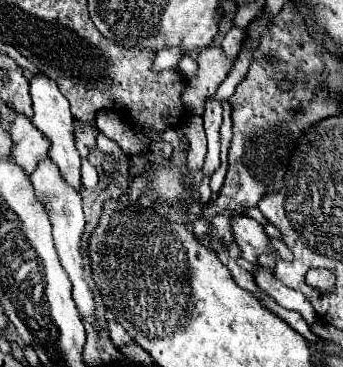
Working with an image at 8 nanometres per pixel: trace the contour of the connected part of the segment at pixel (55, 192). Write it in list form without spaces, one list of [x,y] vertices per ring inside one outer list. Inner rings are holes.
[[[41,156],[37,164],[39,166],[35,166],[35,170],[31,174],[31,182],[35,186],[37,196],[43,200],[43,206],[47,208],[47,214],[49,214],[49,220],[51,220],[51,226],[53,226],[53,238],[55,238],[57,254],[59,254],[59,258],[63,262],[63,268],[67,270],[67,274],[71,278],[71,284],[73,284],[75,304],[79,306],[81,318],[87,318],[89,322],[97,324],[97,320],[93,316],[95,300],[93,300],[91,290],[89,290],[89,286],[85,282],[85,276],[83,276],[83,260],[81,260],[81,252],[79,252],[79,240],[81,240],[83,226],[85,226],[85,216],[83,216],[83,208],[81,208],[81,194],[63,180],[59,168],[55,166],[55,162],[49,156]]]

